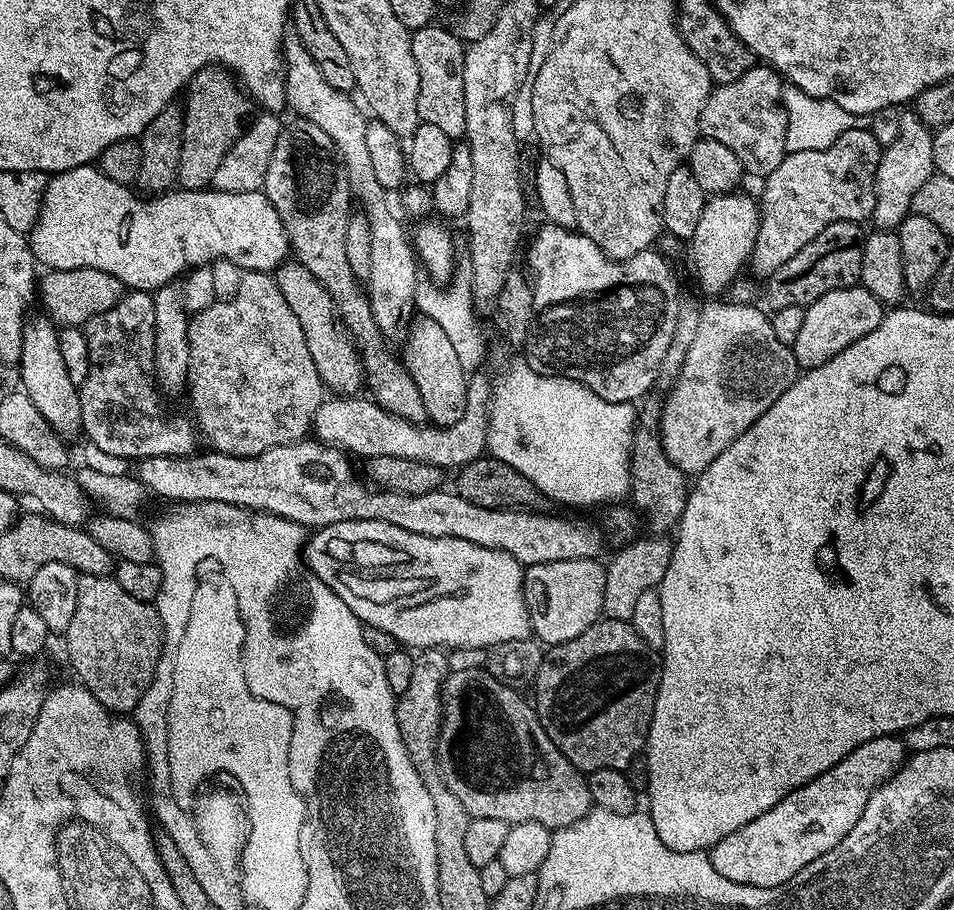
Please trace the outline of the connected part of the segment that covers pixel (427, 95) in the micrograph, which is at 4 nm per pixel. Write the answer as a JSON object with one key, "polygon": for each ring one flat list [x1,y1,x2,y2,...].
{"polygon":[[439,23,427,24,424,28,412,32,412,49,414,62,418,62,418,114,423,123,440,127,445,134,453,138,464,136,466,130,466,98,462,86,462,70,464,69,465,41,455,31,439,28]]}

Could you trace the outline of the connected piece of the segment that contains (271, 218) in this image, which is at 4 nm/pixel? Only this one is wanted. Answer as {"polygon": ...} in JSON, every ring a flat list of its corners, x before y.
{"polygon":[[92,164,55,173,46,186,38,222,28,236,37,265,48,270,102,270,114,274,125,289,155,293,163,284,173,283,176,275,203,269,203,264,204,267,211,265,214,260,229,260,251,274,271,273,289,259,290,245,282,218,278,218,278,210,274,210,263,191,169,190,151,198,135,196,132,191,129,185,106,178,106,174]]}

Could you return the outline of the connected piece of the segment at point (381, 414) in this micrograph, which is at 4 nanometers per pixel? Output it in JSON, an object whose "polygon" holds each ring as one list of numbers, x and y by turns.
{"polygon":[[473,375,468,382,466,410,462,410,462,418,450,428,411,424,390,414,371,398,328,398,312,419,311,431,321,444,330,444,353,457,410,458,414,462,433,464,441,470,460,470,485,455,493,387,491,379,488,381,484,376]]}

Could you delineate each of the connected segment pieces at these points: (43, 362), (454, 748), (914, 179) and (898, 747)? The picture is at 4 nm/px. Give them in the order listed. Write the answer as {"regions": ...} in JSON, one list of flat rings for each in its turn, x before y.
{"regions":[[[33,315,24,325,22,334,22,354,18,361,20,383,22,390,34,402,34,407,42,413,42,418,50,422,50,426,65,438,80,436,82,429,82,402,80,389,74,382,70,382,66,370,66,361,58,351,58,328,47,316]],[[460,668,457,672,456,669,449,671,440,691,440,736,436,739,436,765,440,768,440,777,446,782,450,794,454,794,454,798,458,798,458,802,462,802,466,814,471,819,498,818,505,820,509,826,522,822,538,822,550,830,565,828,584,819,584,815,593,807,588,781,582,775,580,769,575,768,564,757,562,750,558,750,558,746,554,746,554,742,550,742,546,730,540,727,540,720,536,716,535,707,529,701,527,704,516,691,517,689,513,685,496,680,487,670,479,672,476,668]],[[901,111,900,117,902,123,898,138,894,138,894,142,881,151,874,182,874,210,870,220,880,230,899,229,901,222,912,212,914,194,918,194,922,182,934,174,933,129,926,127,917,118,915,111]],[[899,735,870,738,870,742,862,742,862,746,850,750,850,754,846,754,838,766,830,766,826,774,818,774,818,778,786,794,778,806,770,806,766,814,758,814,754,822,746,822,742,830,726,834,726,838,722,838,722,842,710,850,714,870,718,870,722,878,730,878,730,882,742,882,746,886,773,888,782,886,782,882,790,882,798,870,810,866,814,858,822,858,822,854,834,850,834,846,838,846,838,842,842,842,842,838,854,830,858,818,862,818,862,810,866,810,866,802,870,802,870,794,881,788,902,767,905,759,906,749]]]}

